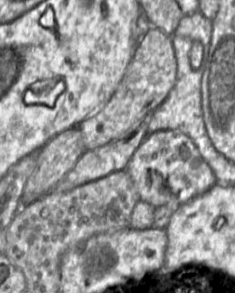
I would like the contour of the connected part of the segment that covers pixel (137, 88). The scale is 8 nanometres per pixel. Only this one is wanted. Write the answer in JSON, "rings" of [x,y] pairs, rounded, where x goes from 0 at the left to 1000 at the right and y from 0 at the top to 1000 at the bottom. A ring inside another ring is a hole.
{"rings":[[[643,89],[583,147],[536,246],[464,345],[332,430],[319,430],[336,433],[349,454],[366,512],[396,512],[468,488],[579,427],[626,386],[651,382],[711,334],[723,307],[736,300],[749,276],[749,249],[753,212],[728,123]]]}

